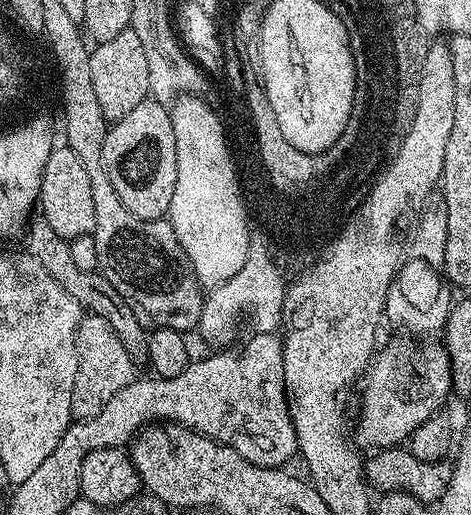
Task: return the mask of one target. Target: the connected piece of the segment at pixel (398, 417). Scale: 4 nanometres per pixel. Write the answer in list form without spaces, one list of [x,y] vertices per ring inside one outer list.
[[[386,345],[375,352],[360,378],[362,410],[358,417],[356,413],[356,441],[359,446],[371,445],[374,451],[401,446],[409,442],[424,419],[445,406],[442,404],[446,396],[452,393],[449,352],[420,357],[417,351],[414,345]]]

